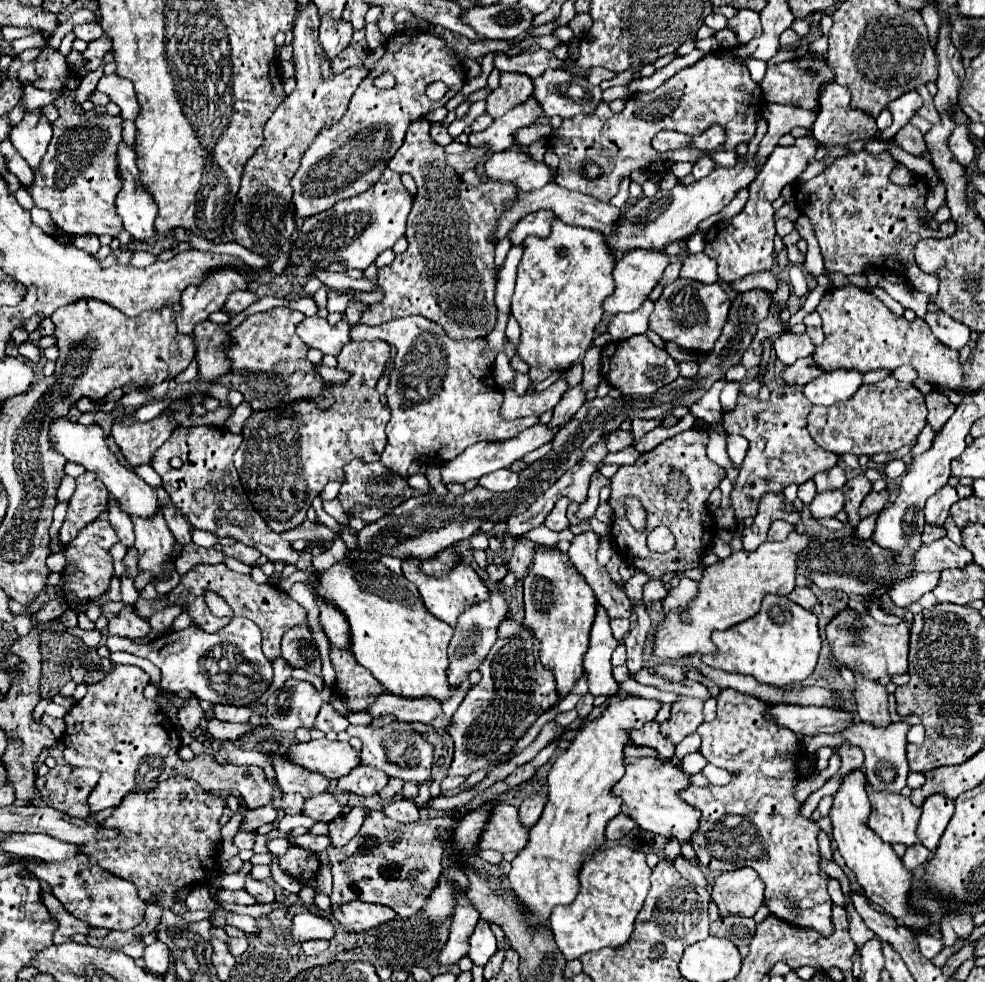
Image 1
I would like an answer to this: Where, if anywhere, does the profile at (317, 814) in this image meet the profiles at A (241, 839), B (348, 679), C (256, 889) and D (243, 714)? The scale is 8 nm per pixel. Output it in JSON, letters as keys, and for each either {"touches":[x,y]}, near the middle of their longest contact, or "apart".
{"A":"apart","B":"apart","C":"apart","D":"apart"}

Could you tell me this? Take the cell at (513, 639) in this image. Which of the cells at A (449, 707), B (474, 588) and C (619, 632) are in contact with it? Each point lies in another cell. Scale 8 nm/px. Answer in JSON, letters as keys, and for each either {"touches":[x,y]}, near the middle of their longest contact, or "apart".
{"A":{"touches":[461,701]},"B":"apart","C":"apart"}

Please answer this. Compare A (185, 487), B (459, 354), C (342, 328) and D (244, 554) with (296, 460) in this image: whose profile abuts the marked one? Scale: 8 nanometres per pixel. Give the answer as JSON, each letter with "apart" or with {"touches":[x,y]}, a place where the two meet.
{"A":{"touches":[245,491]},"B":{"touches":[385,431]},"C":{"touches":[343,347]},"D":"apart"}

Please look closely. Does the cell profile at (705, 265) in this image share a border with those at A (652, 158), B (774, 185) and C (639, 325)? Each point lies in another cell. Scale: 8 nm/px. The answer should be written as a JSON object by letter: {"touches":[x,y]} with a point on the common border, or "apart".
{"A":"apart","B":{"touches":[715,262]},"C":"apart"}

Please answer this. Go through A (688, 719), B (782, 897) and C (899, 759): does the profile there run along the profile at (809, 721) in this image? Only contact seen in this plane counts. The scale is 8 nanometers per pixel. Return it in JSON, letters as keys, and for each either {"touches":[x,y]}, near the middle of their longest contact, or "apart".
{"A":"apart","B":{"touches":[778,723]},"C":{"touches":[828,733]}}

